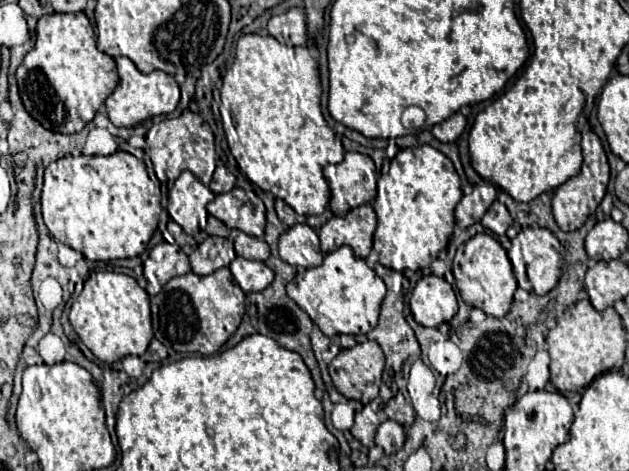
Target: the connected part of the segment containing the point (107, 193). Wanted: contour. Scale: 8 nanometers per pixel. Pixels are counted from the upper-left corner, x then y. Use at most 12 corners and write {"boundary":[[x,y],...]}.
{"boundary":[[128,152],[44,172],[52,236],[88,260],[140,256],[162,211]]}

